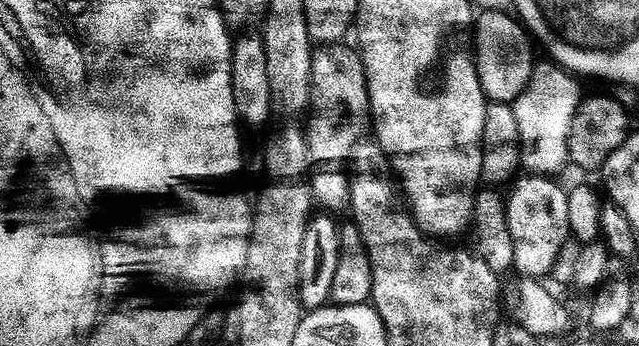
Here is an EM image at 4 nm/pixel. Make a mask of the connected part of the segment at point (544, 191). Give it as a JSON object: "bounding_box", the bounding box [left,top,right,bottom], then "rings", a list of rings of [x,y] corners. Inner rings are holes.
{"bounding_box":[507,175,570,278],"rings":[[[524,175],[511,186],[512,194],[507,194],[510,239],[514,239],[514,269],[517,274],[521,273],[521,278],[551,278],[562,249],[570,239],[568,189],[556,181],[549,176]]]}

